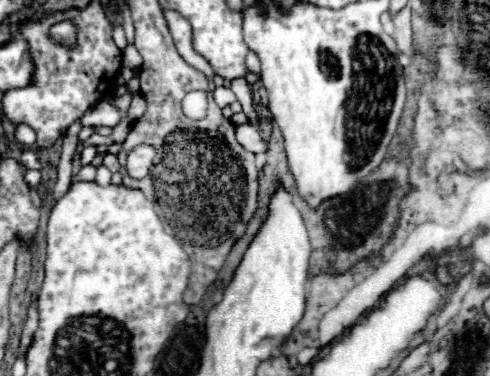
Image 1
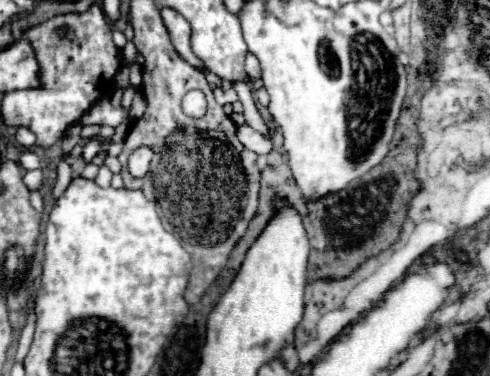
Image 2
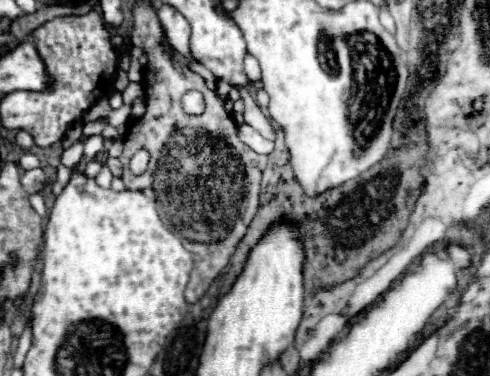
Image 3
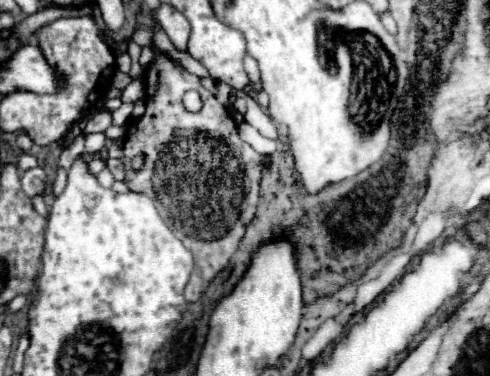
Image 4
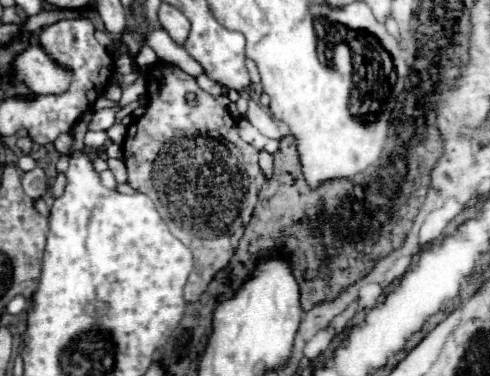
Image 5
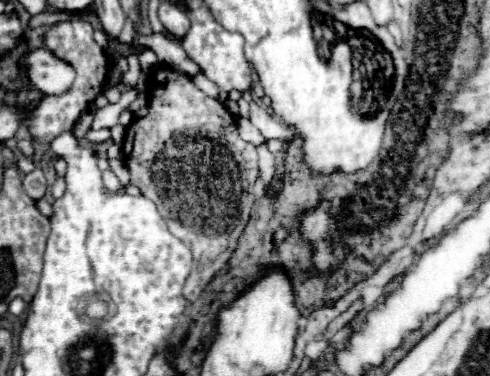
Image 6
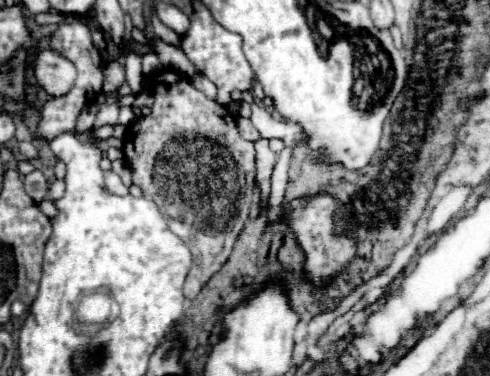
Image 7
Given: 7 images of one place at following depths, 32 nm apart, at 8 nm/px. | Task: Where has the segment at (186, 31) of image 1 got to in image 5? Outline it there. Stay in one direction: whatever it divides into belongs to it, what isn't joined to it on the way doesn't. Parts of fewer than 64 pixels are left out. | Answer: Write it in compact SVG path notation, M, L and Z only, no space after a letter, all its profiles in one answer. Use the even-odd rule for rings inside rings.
M162 4L160 10L158 10L158 20L162 24L162 28L170 34L170 38L178 44L178 46L184 46L184 40L188 38L188 32L190 32L190 22L188 18L176 10L174 6L170 4Z

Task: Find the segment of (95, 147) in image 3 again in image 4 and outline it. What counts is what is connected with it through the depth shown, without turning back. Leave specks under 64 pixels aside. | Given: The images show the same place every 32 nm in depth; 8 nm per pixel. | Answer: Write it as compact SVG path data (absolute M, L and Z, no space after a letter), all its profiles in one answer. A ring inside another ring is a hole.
M88 134L86 136L86 154L92 156L92 154L100 152L104 148L104 142L106 142L104 134Z

